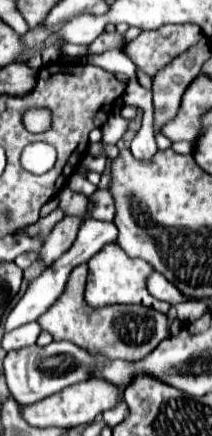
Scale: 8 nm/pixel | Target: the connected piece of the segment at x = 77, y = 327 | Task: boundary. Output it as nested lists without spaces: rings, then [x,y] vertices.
[[[87,263],[73,269],[65,285],[63,295],[37,319],[43,331],[49,331],[55,341],[71,341],[89,353],[103,353],[109,359],[141,359],[149,355],[163,339],[171,335],[169,319],[165,313],[159,313],[141,305],[111,305],[109,313],[99,313],[89,307],[83,299],[87,279]]]

